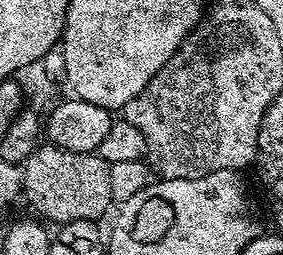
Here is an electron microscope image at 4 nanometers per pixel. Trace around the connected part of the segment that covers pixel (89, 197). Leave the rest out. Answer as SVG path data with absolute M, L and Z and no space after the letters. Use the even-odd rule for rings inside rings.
M43 142L38 149L21 165L22 192L24 200L31 204L37 215L43 221L51 220L54 226L61 226L68 222L80 222L81 220L101 221L101 216L109 210L110 204L115 203L110 177L110 165L98 155L97 152L77 152L76 150L64 150L57 148L55 144Z

